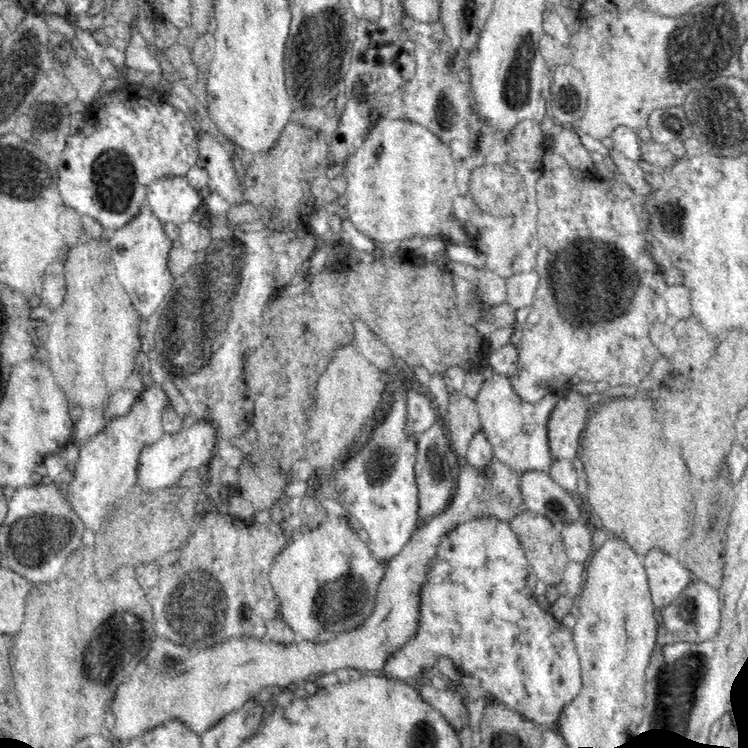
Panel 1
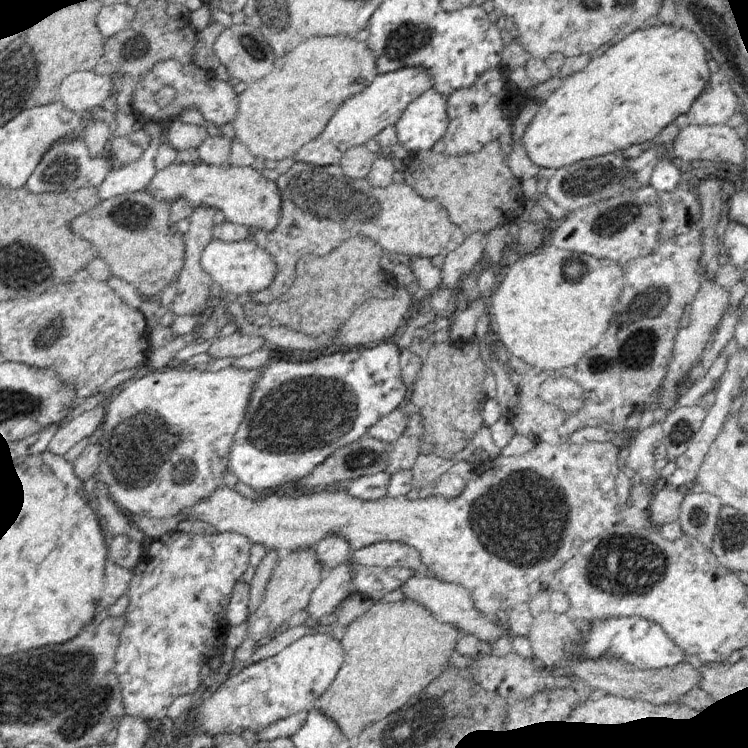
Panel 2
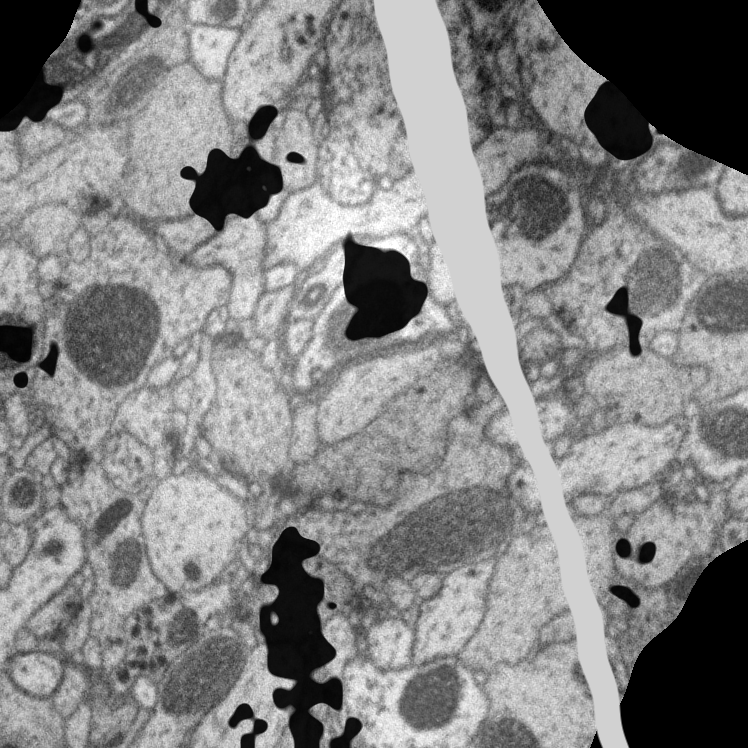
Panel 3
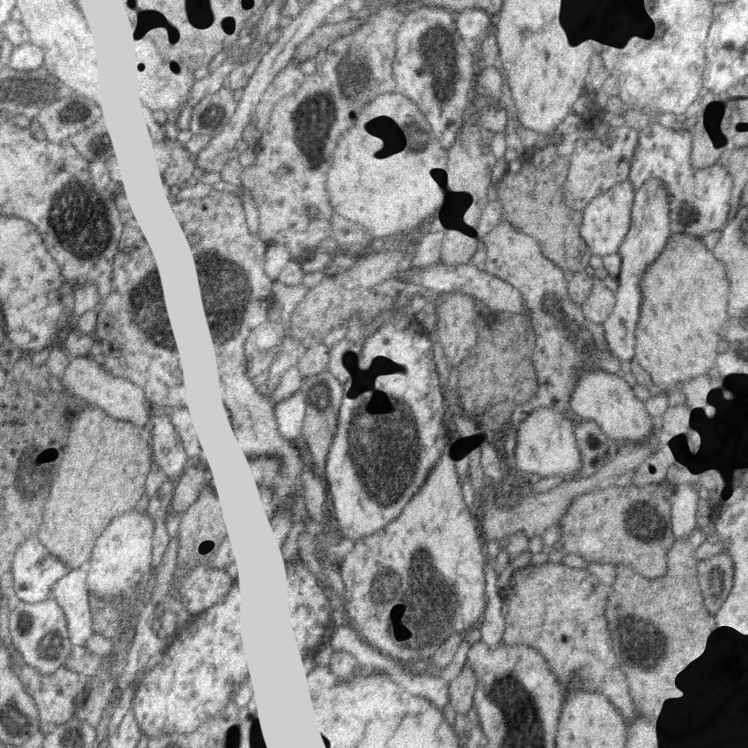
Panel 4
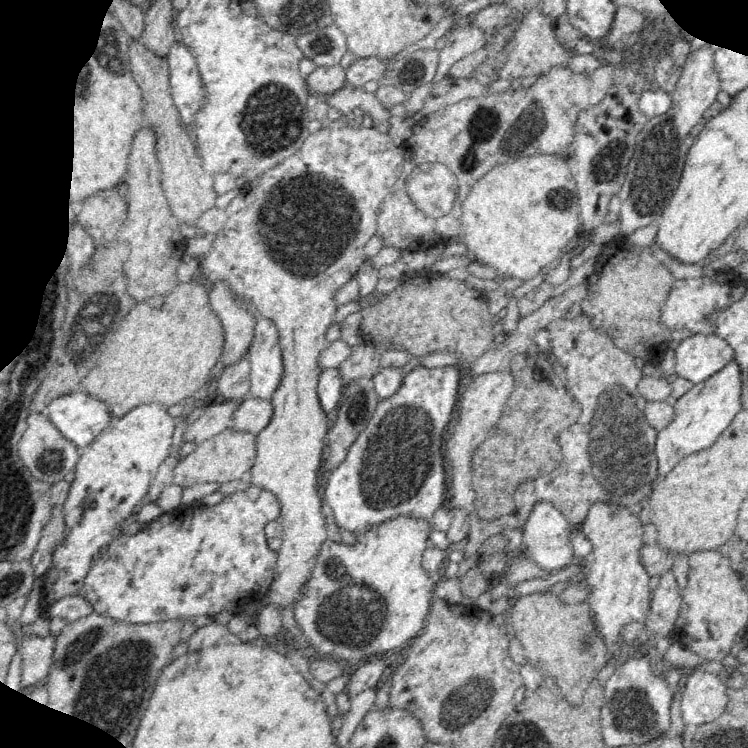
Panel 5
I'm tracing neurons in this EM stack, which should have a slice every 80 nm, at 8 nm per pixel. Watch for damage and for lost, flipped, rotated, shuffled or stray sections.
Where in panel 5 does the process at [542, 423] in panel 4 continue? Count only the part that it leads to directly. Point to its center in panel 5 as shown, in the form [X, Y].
[546, 534]

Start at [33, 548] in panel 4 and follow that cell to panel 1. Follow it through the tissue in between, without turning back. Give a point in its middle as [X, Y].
[667, 578]

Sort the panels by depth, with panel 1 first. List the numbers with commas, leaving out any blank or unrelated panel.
1, 3, 5, 2, 4

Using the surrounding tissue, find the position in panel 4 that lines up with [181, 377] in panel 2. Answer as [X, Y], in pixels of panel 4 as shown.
[469, 552]

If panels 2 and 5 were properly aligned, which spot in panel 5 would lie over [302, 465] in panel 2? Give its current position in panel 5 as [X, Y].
[351, 447]

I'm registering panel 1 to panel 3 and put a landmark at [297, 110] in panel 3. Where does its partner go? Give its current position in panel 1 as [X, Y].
[560, 572]

